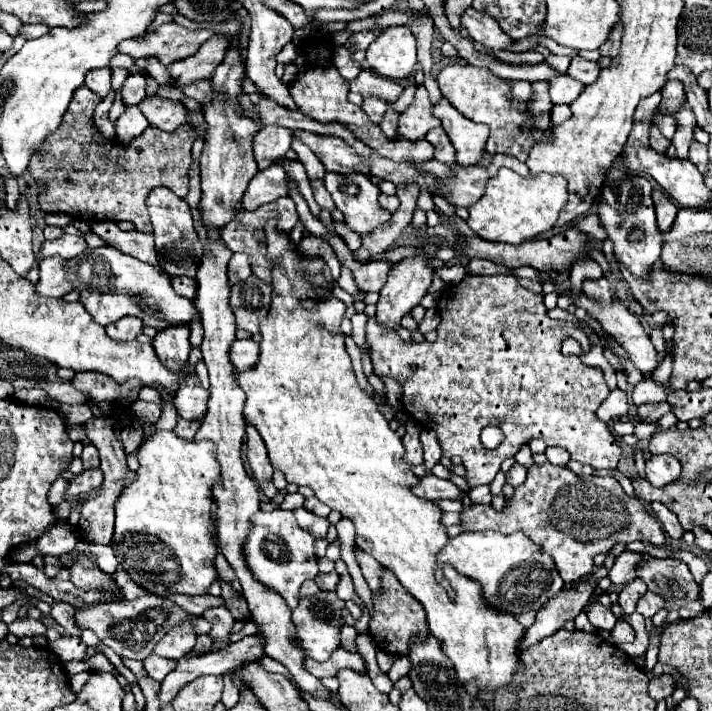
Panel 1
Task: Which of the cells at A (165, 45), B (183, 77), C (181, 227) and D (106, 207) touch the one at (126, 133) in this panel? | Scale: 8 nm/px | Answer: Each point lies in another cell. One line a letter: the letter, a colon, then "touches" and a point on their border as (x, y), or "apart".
A: apart
B: apart
C: apart
D: touches (132, 137)

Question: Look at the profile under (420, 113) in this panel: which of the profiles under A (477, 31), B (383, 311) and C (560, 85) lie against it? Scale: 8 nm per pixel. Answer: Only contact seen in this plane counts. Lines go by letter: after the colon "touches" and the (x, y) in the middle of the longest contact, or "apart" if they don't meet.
A: apart
B: apart
C: apart

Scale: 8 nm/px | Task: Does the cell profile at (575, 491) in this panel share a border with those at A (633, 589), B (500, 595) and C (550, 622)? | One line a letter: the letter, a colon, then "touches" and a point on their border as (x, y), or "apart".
A: apart
B: touches (530, 540)
C: touches (584, 576)

